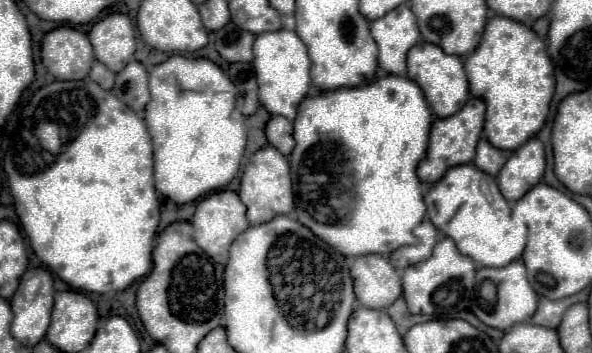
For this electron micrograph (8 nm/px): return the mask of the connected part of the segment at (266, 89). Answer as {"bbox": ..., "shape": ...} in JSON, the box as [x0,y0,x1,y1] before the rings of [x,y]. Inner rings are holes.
{"bbox":[252,29,310,121],"shape":[[[280,29],[256,35],[254,41],[254,61],[252,67],[256,71],[256,81],[260,87],[260,103],[266,107],[270,115],[282,115],[290,121],[296,119],[296,111],[300,101],[308,95],[310,89],[310,59],[304,41],[294,31]]]}

